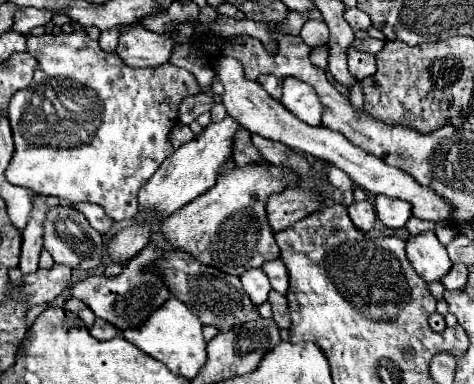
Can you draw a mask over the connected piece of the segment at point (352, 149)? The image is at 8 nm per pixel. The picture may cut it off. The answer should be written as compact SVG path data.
M222 56L220 60L216 60L212 64L218 80L224 86L224 94L222 94L222 102L228 110L230 116L234 116L246 130L250 130L252 134L260 134L268 140L278 140L282 144L286 144L292 150L298 152L306 152L312 154L316 158L328 160L330 164L338 166L340 170L344 170L346 174L350 174L350 178L362 186L364 190L372 192L372 194L386 194L392 198L402 198L408 200L412 204L412 214L416 218L422 220L432 220L432 222L440 222L446 220L450 216L450 212L454 210L444 198L440 198L432 188L424 188L420 186L410 174L404 174L398 168L388 166L386 162L382 162L380 158L364 152L362 148L356 148L346 136L342 136L340 132L332 132L330 128L324 126L308 126L306 122L298 120L290 110L286 110L280 102L276 102L274 98L270 98L264 88L260 88L258 82L252 82L244 76L244 68L240 62L236 62L234 58Z

